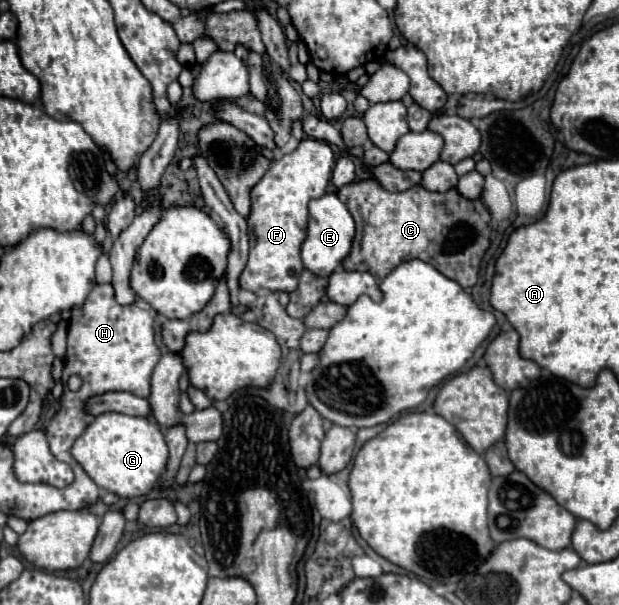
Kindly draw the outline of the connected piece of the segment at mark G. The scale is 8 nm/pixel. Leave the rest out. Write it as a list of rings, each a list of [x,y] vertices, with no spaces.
[[[103,413],[93,419],[81,437],[77,437],[71,455],[101,489],[123,499],[133,499],[155,489],[159,477],[165,473],[169,451],[163,431],[153,419],[129,417],[123,413]]]

